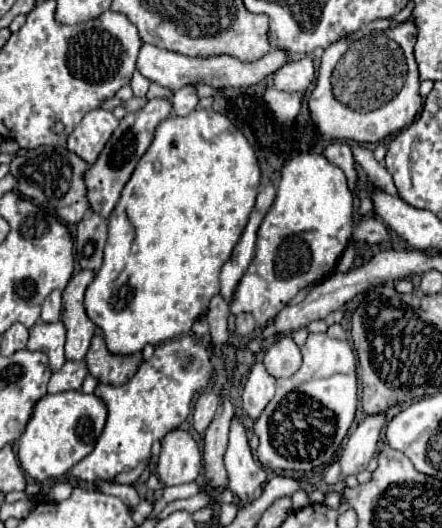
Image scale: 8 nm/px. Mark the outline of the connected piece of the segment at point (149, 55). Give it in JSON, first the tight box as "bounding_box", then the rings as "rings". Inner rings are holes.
{"bounding_box":[137,43,289,91],"rings":[[[149,43],[141,45],[139,57],[137,57],[137,71],[163,87],[169,87],[173,91],[181,89],[183,85],[191,85],[191,83],[203,83],[203,85],[211,85],[215,89],[223,89],[223,87],[243,87],[243,85],[255,85],[261,79],[269,77],[271,73],[275,73],[279,67],[283,67],[289,61],[289,55],[285,51],[273,51],[269,55],[265,55],[263,59],[255,61],[255,63],[239,63],[237,59],[231,59],[229,55],[219,55],[219,57],[211,57],[211,59],[199,59],[199,57],[187,57],[175,51],[167,51]]]}

